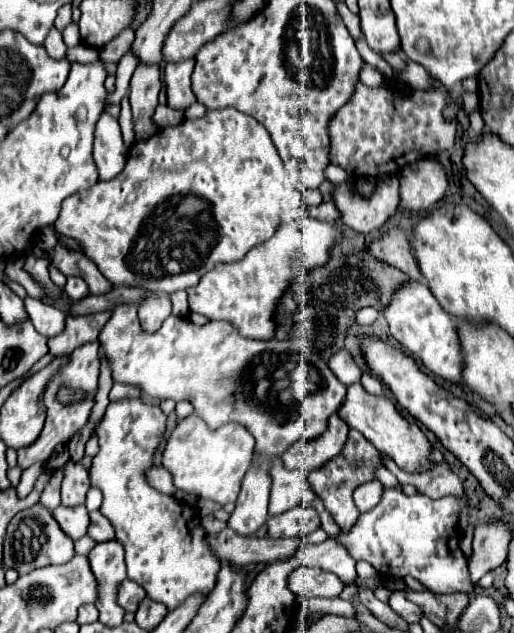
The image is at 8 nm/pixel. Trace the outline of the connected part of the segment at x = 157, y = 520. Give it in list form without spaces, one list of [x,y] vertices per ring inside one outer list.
[[[142,399],[112,401],[106,407],[106,413],[96,429],[100,451],[92,461],[90,479],[92,479],[92,487],[98,487],[102,491],[104,501],[100,511],[104,517],[110,519],[116,531],[116,541],[122,543],[124,547],[128,579],[136,581],[152,601],[164,603],[166,609],[170,611],[182,605],[194,593],[208,595],[216,585],[220,561],[214,555],[212,547],[208,545],[208,533],[202,527],[196,511],[190,505],[156,491],[146,479],[146,473],[154,467],[154,453],[162,441],[164,431],[166,431],[166,415],[158,405],[148,405]]]

